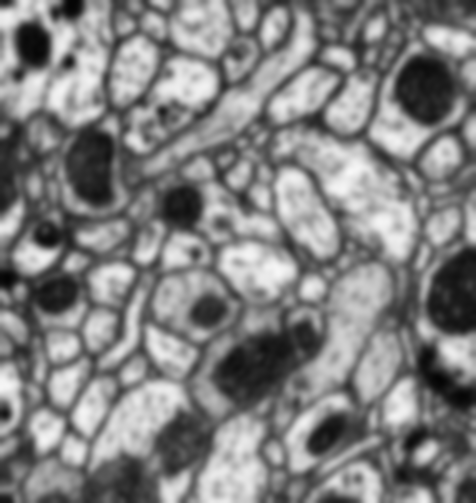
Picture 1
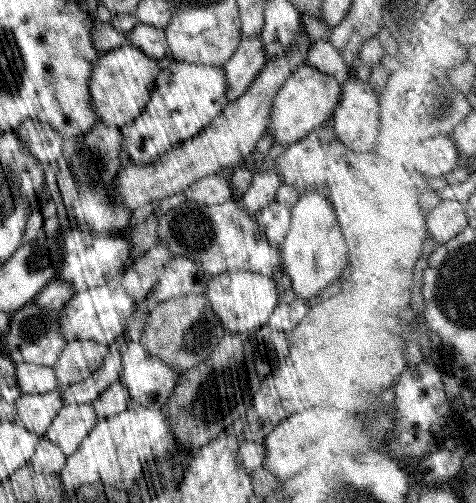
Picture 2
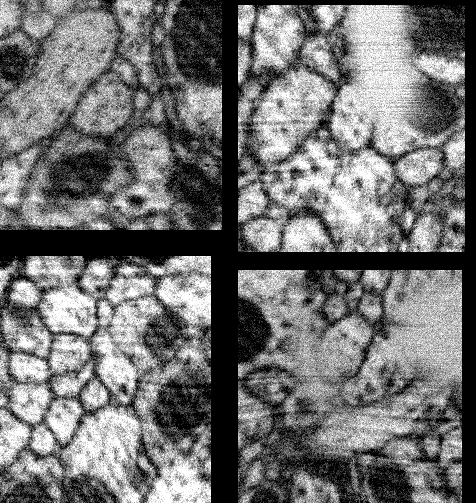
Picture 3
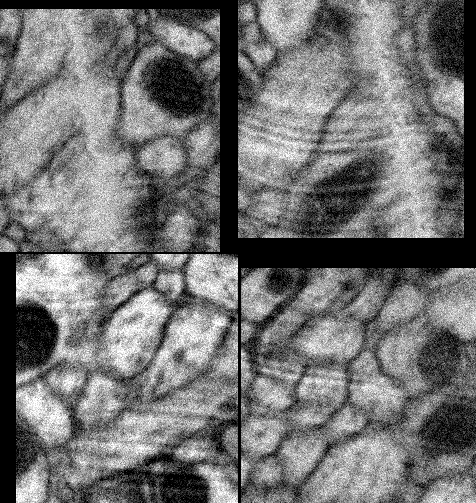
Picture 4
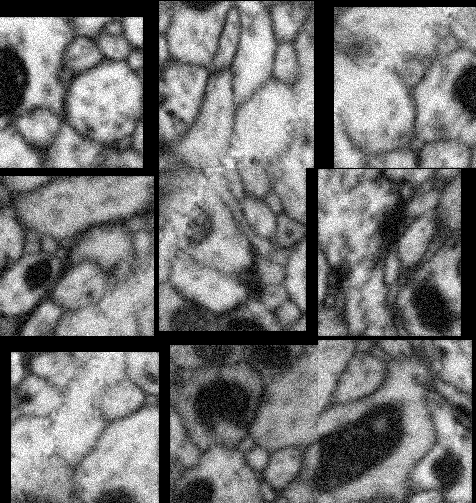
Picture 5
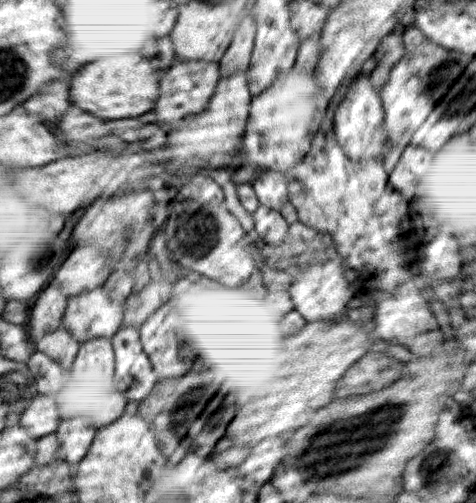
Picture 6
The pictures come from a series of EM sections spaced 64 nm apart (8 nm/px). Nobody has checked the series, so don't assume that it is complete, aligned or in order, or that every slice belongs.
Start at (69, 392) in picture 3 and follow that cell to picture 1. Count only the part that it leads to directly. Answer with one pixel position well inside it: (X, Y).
(130, 338)

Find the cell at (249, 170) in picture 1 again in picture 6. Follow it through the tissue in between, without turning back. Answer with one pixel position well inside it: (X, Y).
(271, 190)

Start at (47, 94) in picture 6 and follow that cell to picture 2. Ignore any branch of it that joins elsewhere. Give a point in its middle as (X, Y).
(44, 142)

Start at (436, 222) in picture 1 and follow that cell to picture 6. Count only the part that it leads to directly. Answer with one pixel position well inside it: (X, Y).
(442, 258)

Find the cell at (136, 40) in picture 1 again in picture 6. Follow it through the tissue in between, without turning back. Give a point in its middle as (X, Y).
(114, 89)

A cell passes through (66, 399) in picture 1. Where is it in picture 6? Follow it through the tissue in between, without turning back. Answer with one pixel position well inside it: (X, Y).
(42, 419)

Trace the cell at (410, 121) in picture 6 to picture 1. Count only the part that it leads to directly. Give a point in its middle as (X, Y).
(422, 92)

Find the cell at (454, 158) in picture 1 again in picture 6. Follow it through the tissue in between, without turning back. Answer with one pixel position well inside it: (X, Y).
(410, 172)

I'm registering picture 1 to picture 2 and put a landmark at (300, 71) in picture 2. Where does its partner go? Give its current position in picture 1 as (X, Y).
(294, 73)

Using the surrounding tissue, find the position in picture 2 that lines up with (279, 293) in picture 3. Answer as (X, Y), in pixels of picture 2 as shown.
(32, 17)

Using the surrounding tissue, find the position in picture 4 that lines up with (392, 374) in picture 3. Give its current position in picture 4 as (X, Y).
(195, 355)

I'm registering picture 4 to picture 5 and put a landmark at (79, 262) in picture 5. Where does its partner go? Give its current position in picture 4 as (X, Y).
(315, 279)

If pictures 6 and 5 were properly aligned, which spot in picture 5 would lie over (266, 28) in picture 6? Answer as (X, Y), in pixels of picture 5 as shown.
(246, 36)

